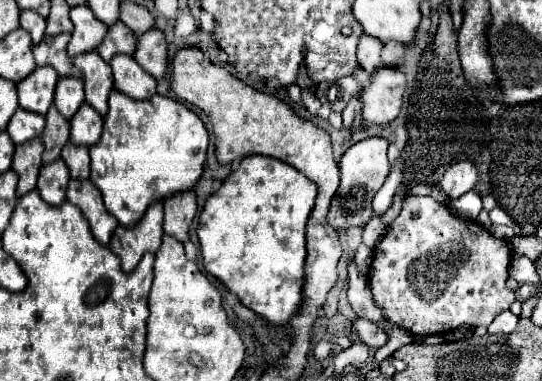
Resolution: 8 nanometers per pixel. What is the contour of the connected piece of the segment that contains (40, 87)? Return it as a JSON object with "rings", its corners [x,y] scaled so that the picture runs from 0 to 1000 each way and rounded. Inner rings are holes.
{"rings":[[[68,176],[65,197],[54,197],[50,207],[42,207],[42,218],[31,218],[35,276],[50,291],[83,302],[98,270],[105,213],[109,197],[101,197],[94,176]]]}

